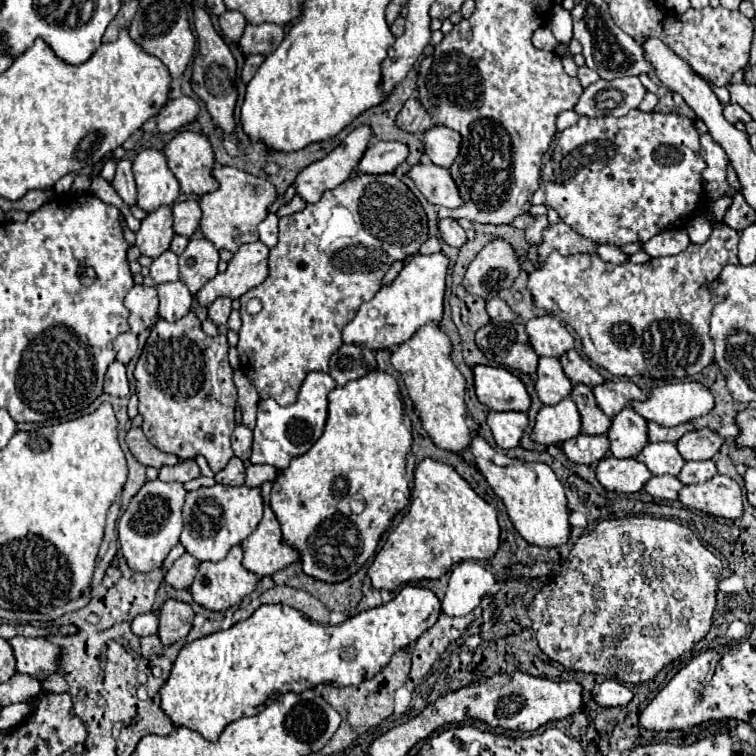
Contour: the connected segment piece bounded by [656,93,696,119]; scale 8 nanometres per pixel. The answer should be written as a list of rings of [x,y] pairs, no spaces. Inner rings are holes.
[[[668,93],[668,95],[660,97],[660,101],[656,105],[656,111],[660,111],[660,113],[678,113],[678,115],[696,119],[692,107],[684,99],[680,99],[680,95],[676,95],[676,93]]]

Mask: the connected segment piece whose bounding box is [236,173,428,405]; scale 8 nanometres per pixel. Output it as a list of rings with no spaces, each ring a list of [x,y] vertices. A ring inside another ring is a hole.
[[[358,173],[332,191],[326,191],[318,203],[282,217],[278,245],[272,247],[268,255],[268,279],[240,297],[242,327],[236,349],[240,355],[240,367],[256,387],[260,399],[272,397],[280,405],[292,405],[306,373],[326,373],[330,357],[342,345],[342,329],[356,317],[360,303],[366,303],[380,291],[382,277],[394,261],[418,253],[426,239],[426,213],[414,193],[396,179],[396,175]],[[252,297],[262,303],[262,311],[256,315],[246,313],[246,303]]]

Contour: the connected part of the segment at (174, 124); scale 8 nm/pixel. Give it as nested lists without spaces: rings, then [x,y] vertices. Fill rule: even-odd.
[[[182,95],[178,99],[168,101],[160,109],[160,115],[156,115],[156,125],[162,133],[170,133],[186,123],[192,123],[196,115],[198,115],[198,103],[192,97]]]

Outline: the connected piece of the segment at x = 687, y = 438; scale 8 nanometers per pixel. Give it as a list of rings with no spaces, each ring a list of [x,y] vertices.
[[[700,429],[682,435],[676,441],[676,447],[684,461],[702,461],[702,459],[712,459],[720,451],[722,443],[724,439],[712,429]]]

